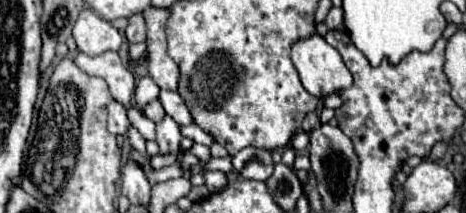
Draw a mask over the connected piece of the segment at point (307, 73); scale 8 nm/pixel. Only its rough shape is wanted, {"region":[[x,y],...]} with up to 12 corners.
{"region":[[322,36],[298,40],[302,86],[326,98],[352,86],[338,50]]}

